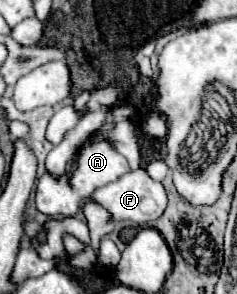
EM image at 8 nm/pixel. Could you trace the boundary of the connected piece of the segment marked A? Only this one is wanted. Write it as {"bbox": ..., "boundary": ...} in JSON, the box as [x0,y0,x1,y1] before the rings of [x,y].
{"bbox":[36,105,134,217],"boundary":[[[120,105],[120,107],[114,107],[108,111],[106,115],[106,121],[102,123],[102,127],[94,133],[94,137],[90,137],[90,141],[86,141],[78,151],[76,151],[76,169],[72,175],[50,175],[50,173],[44,173],[40,179],[38,179],[38,187],[36,187],[36,209],[48,217],[70,217],[70,215],[76,215],[82,207],[82,203],[86,199],[92,197],[92,193],[98,189],[98,187],[104,187],[112,181],[118,181],[124,173],[130,171],[130,165],[128,165],[128,159],[122,157],[116,147],[112,145],[112,141],[108,139],[108,131],[114,129],[114,125],[118,121],[124,121],[124,119],[130,119],[134,115],[134,109],[128,107],[128,105]]]}

